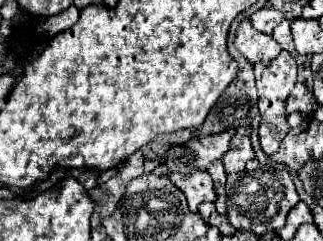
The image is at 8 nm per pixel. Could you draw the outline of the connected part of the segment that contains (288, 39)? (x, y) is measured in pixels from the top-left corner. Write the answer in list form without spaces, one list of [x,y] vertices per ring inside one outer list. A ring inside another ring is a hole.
[[[284,21],[276,27],[276,31],[272,33],[272,37],[282,45],[282,49],[288,49],[288,43],[292,43],[292,35],[290,35],[290,21]]]

